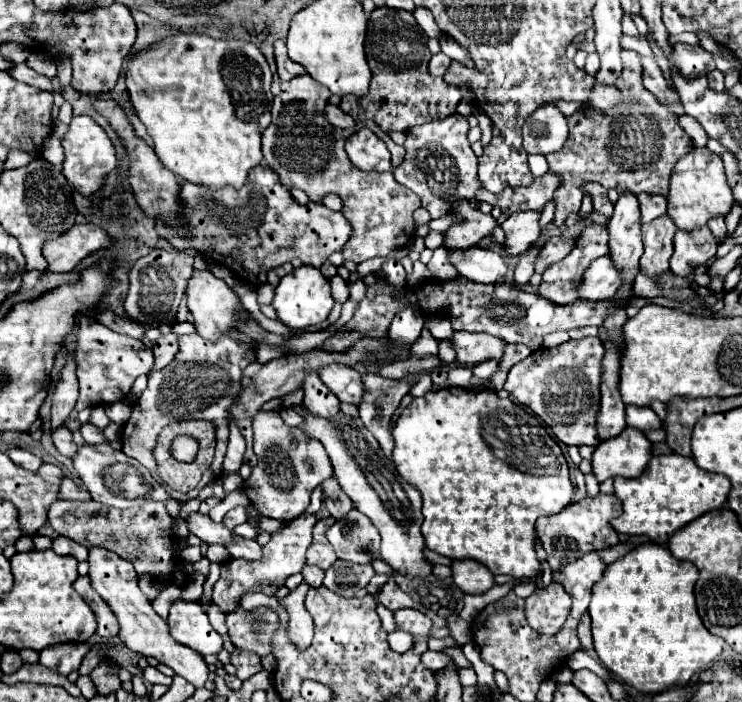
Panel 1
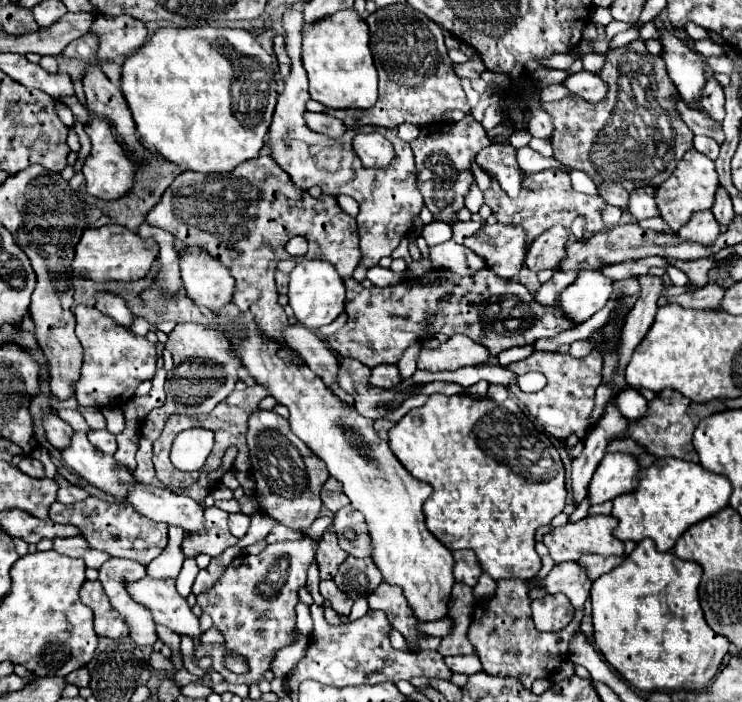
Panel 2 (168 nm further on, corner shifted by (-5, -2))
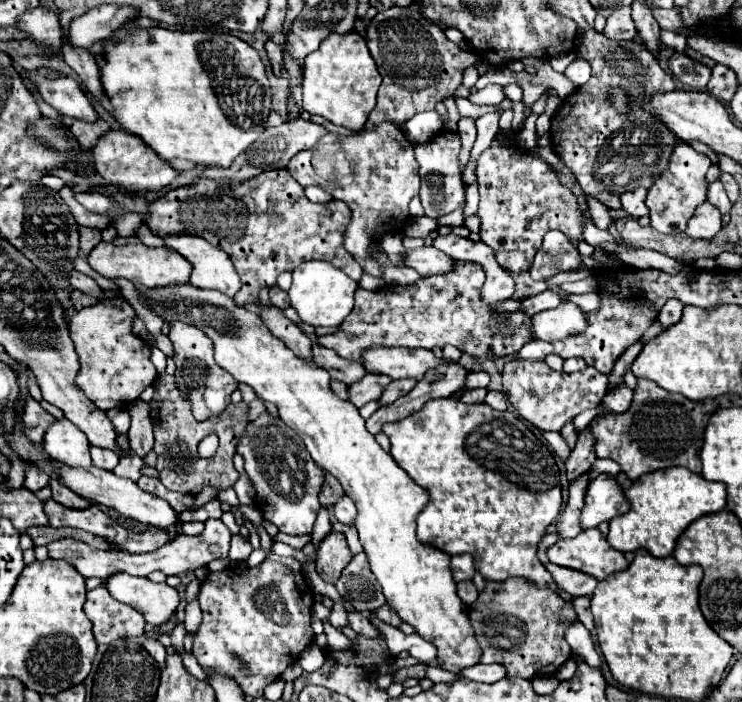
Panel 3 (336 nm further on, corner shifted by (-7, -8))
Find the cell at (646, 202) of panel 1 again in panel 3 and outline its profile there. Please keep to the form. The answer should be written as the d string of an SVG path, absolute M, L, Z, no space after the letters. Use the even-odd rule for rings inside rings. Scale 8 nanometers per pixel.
M633 189L633 191L621 193L623 211L627 215L631 215L633 219L639 219L639 217L647 215L649 209L645 207L645 195L647 195L647 189Z

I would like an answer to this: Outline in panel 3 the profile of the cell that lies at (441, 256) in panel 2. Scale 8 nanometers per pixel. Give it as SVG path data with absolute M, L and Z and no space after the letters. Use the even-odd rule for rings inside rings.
M425 245L421 249L407 249L403 253L403 261L405 261L405 267L415 269L423 277L453 271L453 259L441 255L441 251L437 251L431 245Z

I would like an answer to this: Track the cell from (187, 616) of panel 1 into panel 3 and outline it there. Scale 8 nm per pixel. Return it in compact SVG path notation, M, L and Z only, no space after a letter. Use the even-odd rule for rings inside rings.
M129 573L109 575L105 581L113 599L139 611L153 627L165 623L179 605L179 595L167 583L153 583L147 577L133 577Z

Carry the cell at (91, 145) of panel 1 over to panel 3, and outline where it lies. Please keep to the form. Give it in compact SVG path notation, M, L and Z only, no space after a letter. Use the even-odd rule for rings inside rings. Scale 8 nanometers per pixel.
M109 131L107 135L99 137L97 145L93 147L93 163L95 171L109 183L121 183L125 191L161 191L161 187L167 187L173 183L173 179L179 175L177 169L173 169L171 163L157 157L157 153L145 145L137 135L125 133L125 131Z

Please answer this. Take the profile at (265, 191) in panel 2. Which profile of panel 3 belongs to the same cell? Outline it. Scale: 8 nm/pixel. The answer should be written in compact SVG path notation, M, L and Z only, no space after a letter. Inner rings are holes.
M287 169L265 171L257 177L251 177L245 183L221 183L221 181L199 179L197 185L171 189L169 193L153 201L147 225L155 235L171 235L171 233L185 231L187 235L201 235L203 239L209 239L209 243L217 243L231 257L235 271L241 279L241 289L233 297L237 305L255 303L259 291L267 285L275 285L277 277L283 271L293 271L303 261L311 261L311 259L329 261L331 265L335 265L355 281L359 281L363 275L361 265L343 247L345 227L349 225L349 207L341 201L331 201L325 205L311 203L305 197L303 187L289 175Z

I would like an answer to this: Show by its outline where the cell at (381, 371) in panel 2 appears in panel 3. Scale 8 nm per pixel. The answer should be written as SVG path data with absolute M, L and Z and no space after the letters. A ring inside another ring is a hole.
M365 375L365 379L355 381L347 387L349 401L359 409L369 401L377 401L383 393L383 389L391 383L391 379L385 379L385 375Z

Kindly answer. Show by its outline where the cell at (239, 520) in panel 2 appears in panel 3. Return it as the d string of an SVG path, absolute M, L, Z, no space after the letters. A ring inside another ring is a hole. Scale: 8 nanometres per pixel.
M233 535L231 539L231 549L229 549L229 559L233 563L239 563L239 561L247 561L249 555L251 555L253 547L247 539L243 539L241 535Z

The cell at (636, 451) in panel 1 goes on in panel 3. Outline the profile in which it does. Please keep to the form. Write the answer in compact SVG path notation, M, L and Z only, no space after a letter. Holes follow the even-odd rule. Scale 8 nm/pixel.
M599 475L587 487L579 525L581 529L591 529L603 521L609 523L613 517L625 515L627 511L629 511L629 505L625 503L625 495L615 483L615 479L607 475Z

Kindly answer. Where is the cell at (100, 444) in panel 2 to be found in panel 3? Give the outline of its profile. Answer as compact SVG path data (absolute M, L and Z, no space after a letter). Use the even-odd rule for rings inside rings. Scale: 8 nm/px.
M91 447L91 459L93 459L93 465L107 469L107 471L113 471L115 465L119 463L119 457L113 455L113 451L99 449L99 447Z

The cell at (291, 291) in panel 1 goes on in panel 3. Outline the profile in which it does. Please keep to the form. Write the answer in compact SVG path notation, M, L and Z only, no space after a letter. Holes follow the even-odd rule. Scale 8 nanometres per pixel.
M305 261L293 271L293 283L289 289L291 307L299 313L301 321L313 327L327 325L339 327L343 319L353 311L353 295L357 291L357 281L347 277L341 269L333 267L327 261Z

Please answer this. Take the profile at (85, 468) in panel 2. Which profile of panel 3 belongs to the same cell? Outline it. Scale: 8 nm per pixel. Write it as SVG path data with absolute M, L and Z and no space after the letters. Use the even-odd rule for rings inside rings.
M59 419L45 433L45 453L51 459L69 463L71 467L89 467L89 441L83 431L79 431L71 421Z

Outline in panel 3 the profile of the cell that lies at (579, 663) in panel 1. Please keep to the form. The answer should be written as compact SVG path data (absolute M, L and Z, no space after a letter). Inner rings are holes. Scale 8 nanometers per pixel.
M569 658L559 669L556 671L555 676L560 681L568 681L573 678L575 671L577 670L577 663L573 658Z

